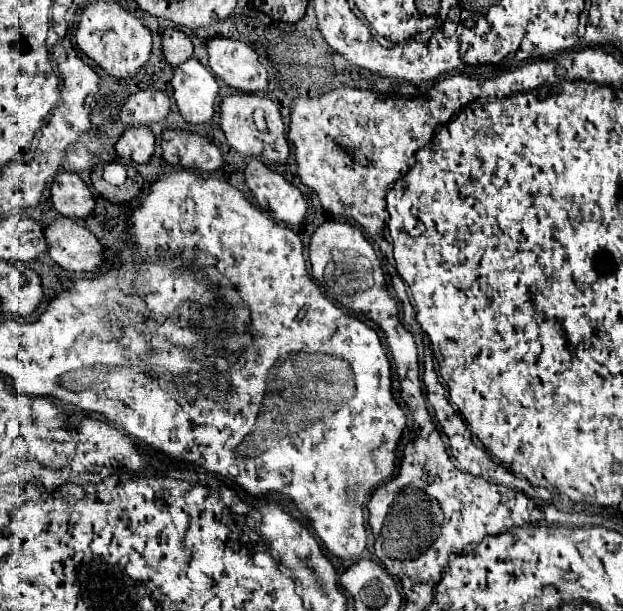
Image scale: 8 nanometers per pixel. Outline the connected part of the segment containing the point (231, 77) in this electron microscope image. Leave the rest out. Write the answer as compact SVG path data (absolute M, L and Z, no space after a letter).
M217 36L209 42L209 66L217 78L239 92L265 92L269 84L269 72L261 64L253 46L243 40L231 40Z

